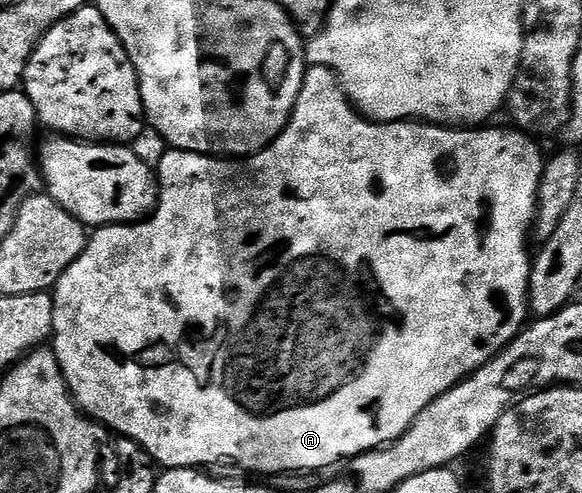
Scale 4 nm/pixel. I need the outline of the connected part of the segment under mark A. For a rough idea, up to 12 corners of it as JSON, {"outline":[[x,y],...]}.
{"outline":[[313,64],[51,293],[161,469],[315,472],[530,320],[545,153]]}

